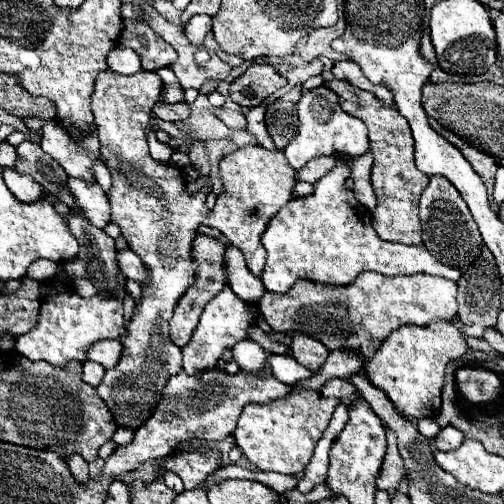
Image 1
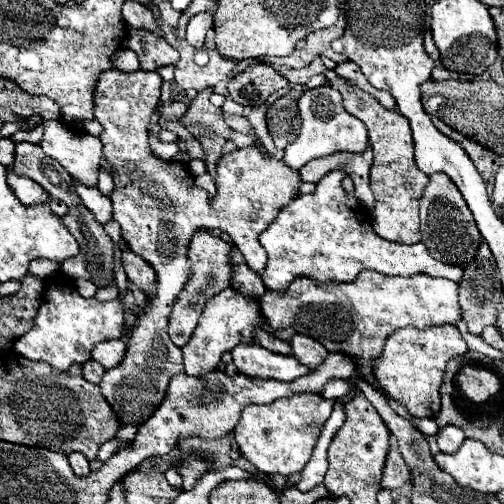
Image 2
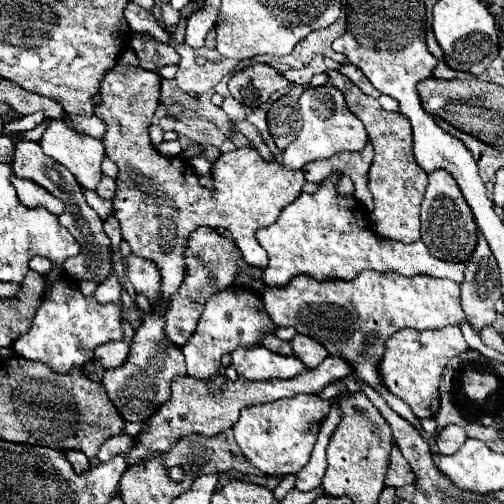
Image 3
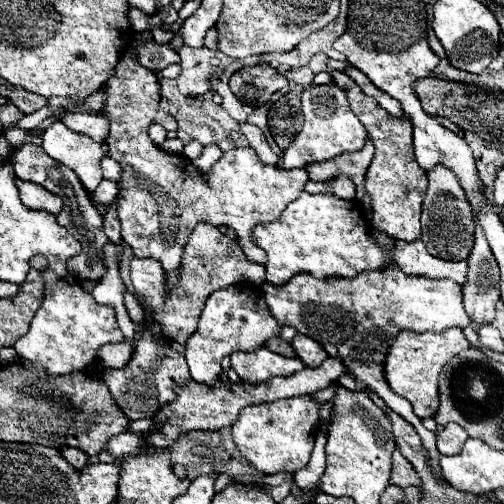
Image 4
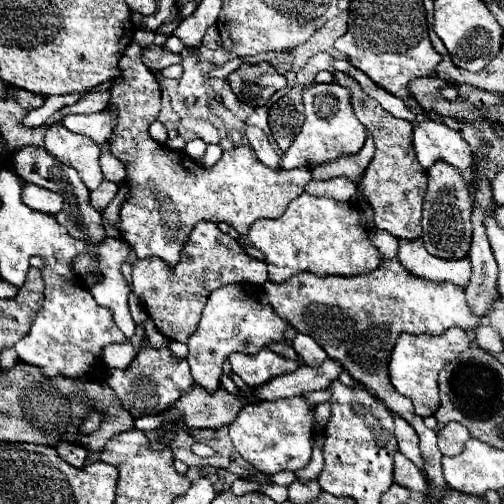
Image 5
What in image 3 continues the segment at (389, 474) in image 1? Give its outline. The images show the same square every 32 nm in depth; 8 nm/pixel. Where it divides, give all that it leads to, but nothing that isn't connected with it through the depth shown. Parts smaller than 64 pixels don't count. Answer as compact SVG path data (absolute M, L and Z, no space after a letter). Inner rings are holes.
M392 450L390 456L390 470L388 470L388 486L400 488L406 484L416 484L416 476L410 468L410 464L404 460L404 456L400 454L400 450Z

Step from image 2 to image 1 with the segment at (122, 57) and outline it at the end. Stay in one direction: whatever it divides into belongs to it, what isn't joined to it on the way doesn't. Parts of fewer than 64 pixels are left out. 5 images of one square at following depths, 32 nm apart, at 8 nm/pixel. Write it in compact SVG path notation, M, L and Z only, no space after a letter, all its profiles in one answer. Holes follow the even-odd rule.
M126 46L114 48L108 54L108 66L110 66L110 70L114 70L118 74L134 74L134 72L142 70L138 54L132 48L126 48Z

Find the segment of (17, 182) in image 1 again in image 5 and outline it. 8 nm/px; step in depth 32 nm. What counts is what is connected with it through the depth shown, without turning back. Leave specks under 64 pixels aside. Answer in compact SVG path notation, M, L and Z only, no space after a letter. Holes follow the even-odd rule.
M24 184L24 192L22 192L22 200L26 206L30 206L32 210L38 212L46 212L46 214L58 214L64 200L60 194L40 188L36 184Z

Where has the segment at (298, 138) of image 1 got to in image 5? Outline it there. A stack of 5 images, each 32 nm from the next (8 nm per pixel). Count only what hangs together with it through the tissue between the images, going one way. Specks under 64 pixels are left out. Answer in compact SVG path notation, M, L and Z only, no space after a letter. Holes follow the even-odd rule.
M332 82L332 84L312 84L304 88L304 126L292 146L282 156L282 168L314 168L326 162L332 162L346 154L356 154L368 136L364 124L356 118L350 102L350 90Z

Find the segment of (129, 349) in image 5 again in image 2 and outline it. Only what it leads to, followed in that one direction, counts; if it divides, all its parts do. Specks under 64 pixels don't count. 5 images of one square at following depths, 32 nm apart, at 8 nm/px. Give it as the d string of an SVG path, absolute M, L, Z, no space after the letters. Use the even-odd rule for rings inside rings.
M108 340L104 344L96 344L92 350L92 360L100 362L106 370L118 366L124 360L126 354L126 342L124 340Z

